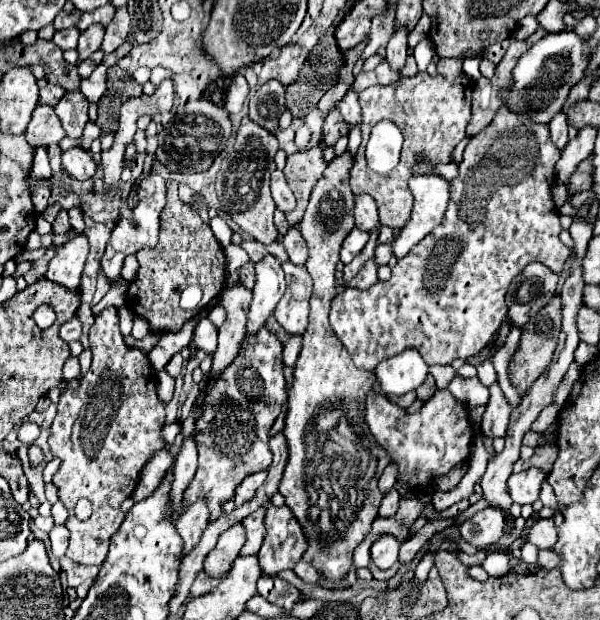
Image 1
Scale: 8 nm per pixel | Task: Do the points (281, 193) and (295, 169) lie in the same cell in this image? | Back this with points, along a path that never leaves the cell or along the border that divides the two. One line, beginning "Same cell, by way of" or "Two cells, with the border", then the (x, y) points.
Two cells, with the border (283, 171), (284, 176), (286, 177), (286, 182), (292, 189), (292, 192), (294, 193), (297, 202), (296, 209), (293, 212), (286, 213)

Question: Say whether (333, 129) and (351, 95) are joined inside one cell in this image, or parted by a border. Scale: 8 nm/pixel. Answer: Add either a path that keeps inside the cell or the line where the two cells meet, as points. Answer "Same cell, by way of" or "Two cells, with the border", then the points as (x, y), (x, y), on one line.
Two cells, with the border (337, 107), (339, 108), (339, 111), (342, 113), (343, 119), (346, 120), (346, 122), (349, 124), (350, 128)

